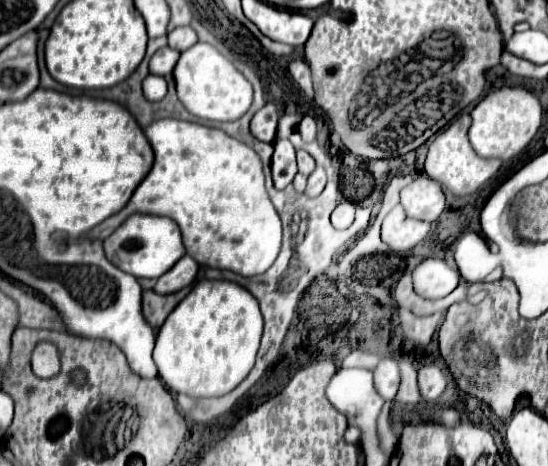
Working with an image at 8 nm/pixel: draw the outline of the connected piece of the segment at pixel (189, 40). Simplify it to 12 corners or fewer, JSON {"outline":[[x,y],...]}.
{"outline":[[175,27],[169,33],[169,47],[185,51],[197,43],[191,27]]}

